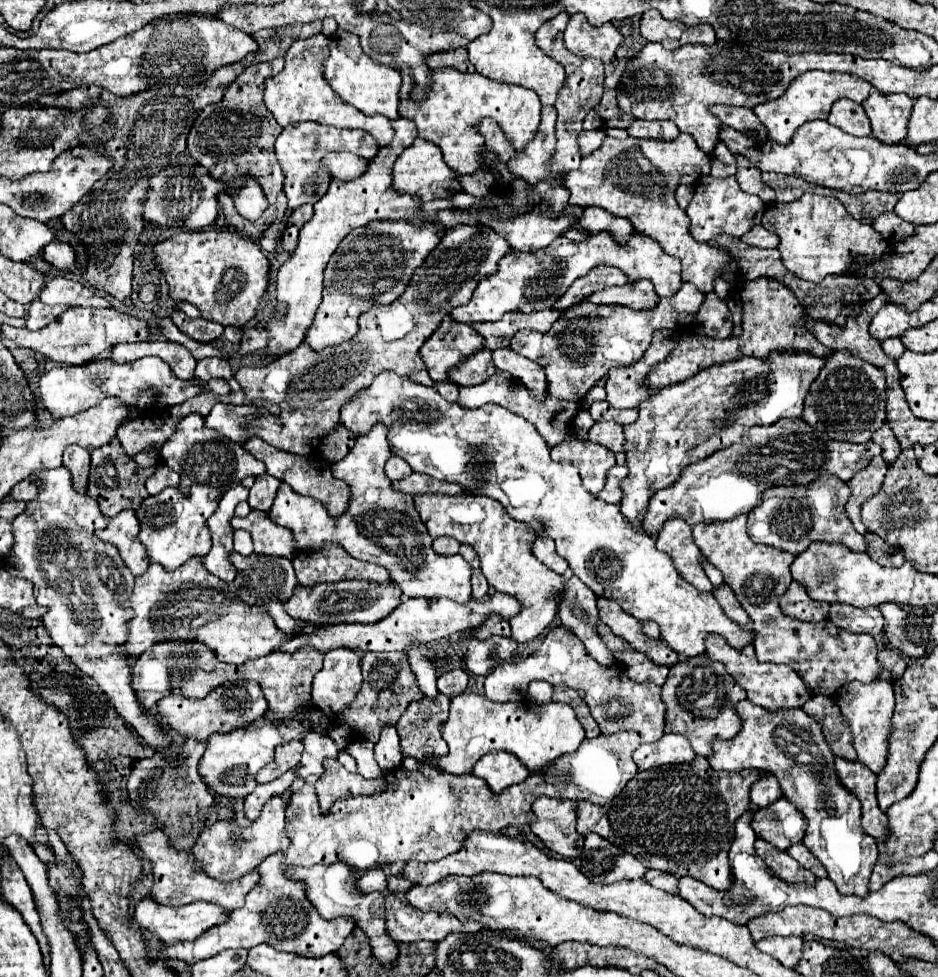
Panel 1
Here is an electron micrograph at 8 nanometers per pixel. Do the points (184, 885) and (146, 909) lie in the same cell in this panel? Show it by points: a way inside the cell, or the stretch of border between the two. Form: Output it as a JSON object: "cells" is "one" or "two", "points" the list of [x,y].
{"cells":"two","points":[[149,897],[160,905],[169,906],[189,905],[198,901],[207,901],[208,903],[223,907],[229,912]]}

